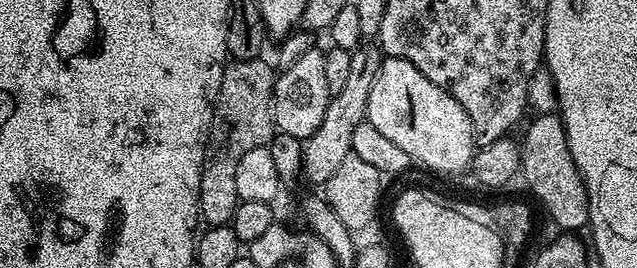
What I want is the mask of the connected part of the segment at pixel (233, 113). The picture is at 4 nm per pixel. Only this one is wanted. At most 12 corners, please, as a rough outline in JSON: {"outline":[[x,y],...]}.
{"outline":[[230,61],[201,169],[201,213],[232,223],[235,172],[275,137],[275,70]]}

